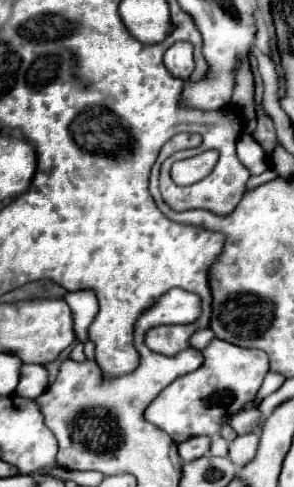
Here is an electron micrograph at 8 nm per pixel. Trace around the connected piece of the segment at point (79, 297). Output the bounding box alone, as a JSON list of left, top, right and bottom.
[66,291,98,343]

